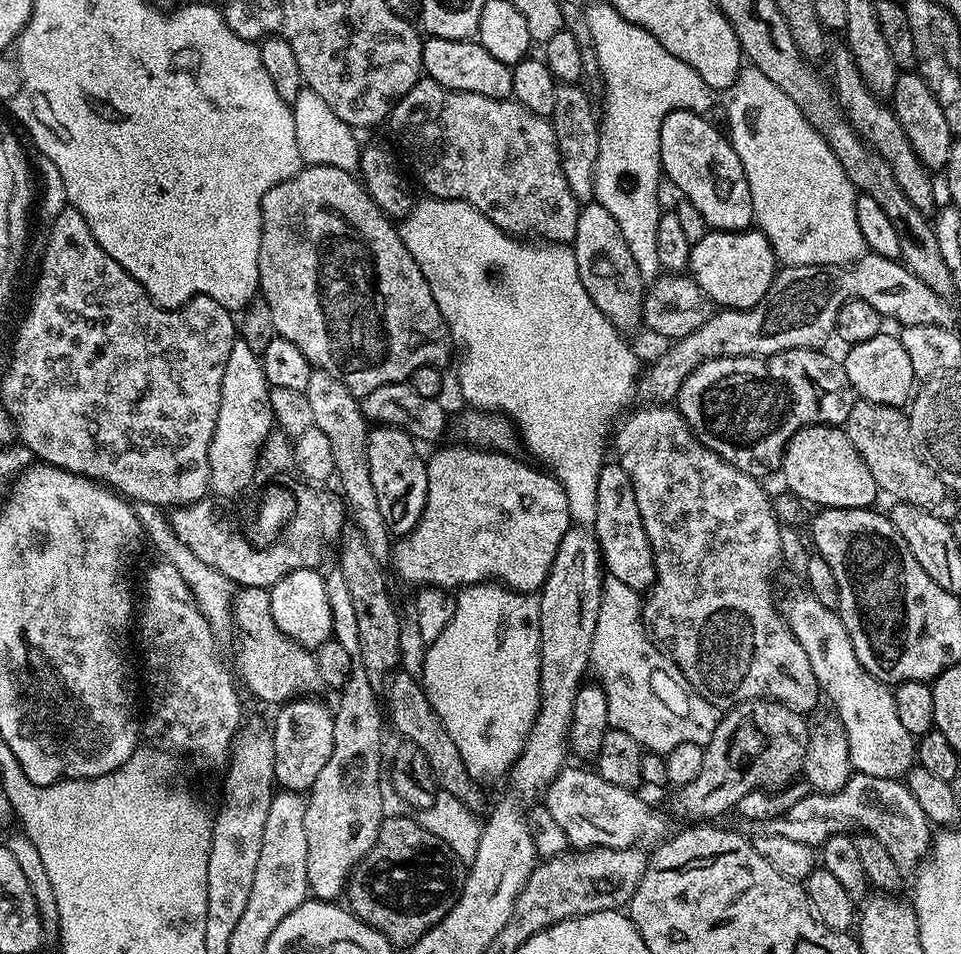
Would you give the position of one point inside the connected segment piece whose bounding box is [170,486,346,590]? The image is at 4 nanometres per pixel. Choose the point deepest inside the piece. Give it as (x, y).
(319, 519)

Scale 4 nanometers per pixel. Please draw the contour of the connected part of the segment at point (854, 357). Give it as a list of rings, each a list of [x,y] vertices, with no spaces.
[[[881,334],[851,345],[845,352],[848,353],[842,357],[844,373],[859,399],[898,409],[903,409],[913,399],[918,377],[914,366],[910,366],[910,354],[906,354],[906,346],[902,346],[899,335]]]

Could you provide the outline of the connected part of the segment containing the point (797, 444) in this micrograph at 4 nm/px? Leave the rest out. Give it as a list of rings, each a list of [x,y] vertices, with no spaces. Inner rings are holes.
[[[812,424],[798,430],[784,448],[783,472],[789,493],[820,508],[872,508],[878,497],[874,474],[866,470],[866,462],[862,462],[854,442],[840,426]]]

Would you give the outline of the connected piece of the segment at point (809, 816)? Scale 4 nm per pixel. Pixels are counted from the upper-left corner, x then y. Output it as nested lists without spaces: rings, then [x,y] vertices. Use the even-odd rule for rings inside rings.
[[[853,771],[842,790],[827,794],[813,791],[802,798],[802,802],[794,802],[794,806],[790,806],[786,814],[767,820],[762,826],[762,832],[791,838],[794,842],[822,846],[831,836],[851,833],[851,828],[869,832],[874,838],[878,838],[878,842],[882,842],[882,846],[890,850],[894,862],[898,862],[902,870],[915,869],[930,844],[930,823],[907,783],[857,771]]]

